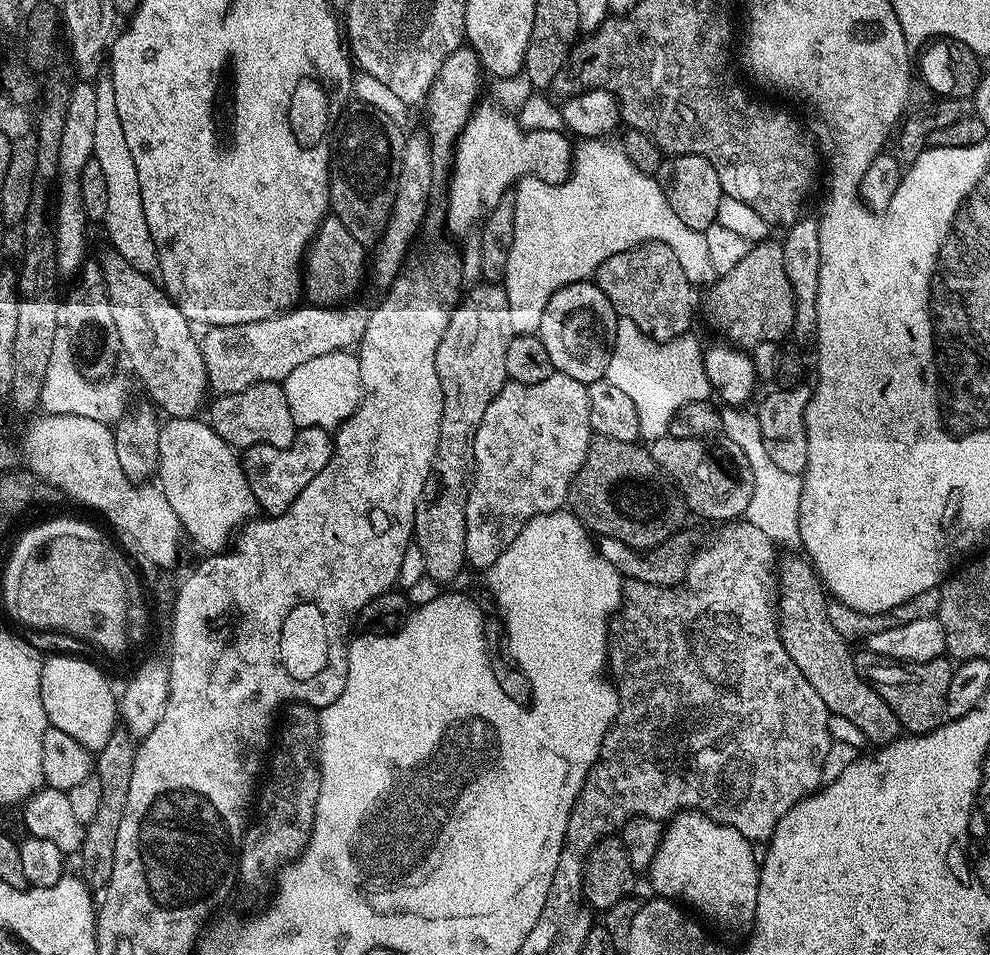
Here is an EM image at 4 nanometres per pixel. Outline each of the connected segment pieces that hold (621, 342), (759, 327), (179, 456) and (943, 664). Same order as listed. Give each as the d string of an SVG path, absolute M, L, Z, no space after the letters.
M621 319L616 326L616 345L610 354L610 366L606 377L618 390L623 390L632 399L638 410L638 426L640 427L640 440L651 442L668 435L668 427L674 414L682 406L690 402L712 400L714 393L710 386L710 378L706 378L704 365L704 348L702 344L692 337L692 334L679 336L677 340L652 340L635 324L629 320Z
M769 238L751 245L752 248L728 273L712 281L708 292L708 316L716 323L727 343L741 349L751 350L762 342L780 342L791 333L795 318L795 292L786 276L786 261L779 239Z
M196 418L187 420L169 419L161 427L158 440L158 456L160 467L158 469L158 484L166 494L166 502L176 509L181 529L201 548L201 553L215 554L225 551L233 539L234 533L245 522L253 519L258 505L254 494L250 490L250 482L246 482L241 461L237 459L237 449L232 448L212 429L212 425Z
M864 650L857 651L855 657L858 674L888 703L890 710L894 710L905 733L933 732L935 728L945 723L946 690L950 690L950 678L954 667L951 659L941 658L921 664L901 664L899 660L870 659L869 653Z

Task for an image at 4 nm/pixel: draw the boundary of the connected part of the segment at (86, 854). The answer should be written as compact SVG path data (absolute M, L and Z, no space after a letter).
M118 726L114 734L110 734L110 742L106 742L106 746L102 746L102 750L94 756L94 774L98 782L102 782L102 799L92 821L84 825L84 837L78 853L79 875L83 883L92 890L104 889L114 870L114 846L118 842L118 825L122 822L122 813L126 810L126 798L130 791L130 777L134 774L137 747L137 737L132 736L127 728Z

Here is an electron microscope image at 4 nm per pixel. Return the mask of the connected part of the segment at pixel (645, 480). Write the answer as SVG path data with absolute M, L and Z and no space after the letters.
M605 436L593 439L578 474L572 480L568 504L581 524L597 537L609 536L618 542L626 542L626 546L631 548L651 550L677 535L675 532L683 526L684 515L689 515L690 509L685 504L680 489L660 469L658 462L654 462L651 451L647 447L640 447L644 446L618 442Z

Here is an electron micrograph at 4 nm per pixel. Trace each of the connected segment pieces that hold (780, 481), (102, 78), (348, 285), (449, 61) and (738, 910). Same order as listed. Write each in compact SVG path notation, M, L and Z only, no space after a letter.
M728 406L720 413L720 426L723 435L734 446L739 446L742 454L750 458L750 470L754 470L754 494L750 497L750 506L746 506L743 519L750 522L750 526L758 526L766 538L770 538L777 546L788 547L788 550L798 548L800 543L800 510L801 486L803 477L786 474L775 464L770 453L766 450L766 442L762 442L760 433L760 418L755 411L747 412L744 406Z
M104 72L98 78L95 77L95 106L97 107L97 121L94 124L94 144L93 159L99 162L102 168L102 174L105 175L107 186L107 202L106 216L104 226L108 232L108 236L112 242L111 247L118 253L122 254L122 258L126 262L130 262L132 266L139 272L149 274L155 273L159 269L157 262L157 246L154 245L154 238L150 235L150 228L146 223L146 214L142 207L141 187L138 181L138 170L134 166L134 158L130 153L130 146L126 142L126 134L122 129L122 122L118 118L118 108L115 105L114 86L111 75Z
M336 216L324 217L314 234L302 265L302 292L312 306L340 306L364 280L364 244L361 237L350 234Z
M461 46L454 50L454 54L450 54L450 58L446 58L446 62L442 62L442 70L438 70L436 81L428 91L426 132L432 141L432 168L436 174L447 173L454 163L456 140L466 126L472 109L481 99L480 76L482 77L482 67L478 54L473 48Z
M685 810L667 821L658 854L648 868L646 879L652 883L657 897L688 900L689 909L697 908L722 931L748 934L756 923L760 885L758 852L756 856L752 848L755 848L753 841L738 834L738 830L719 824L705 812Z

